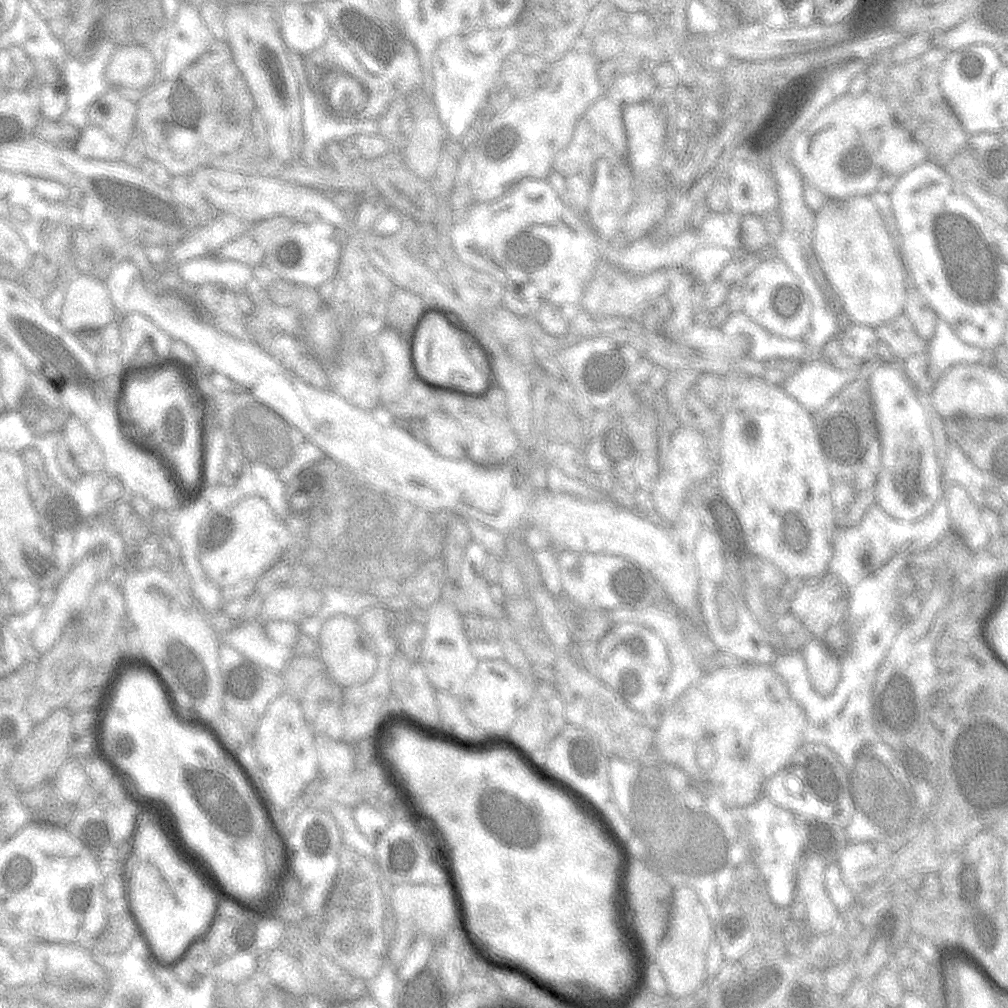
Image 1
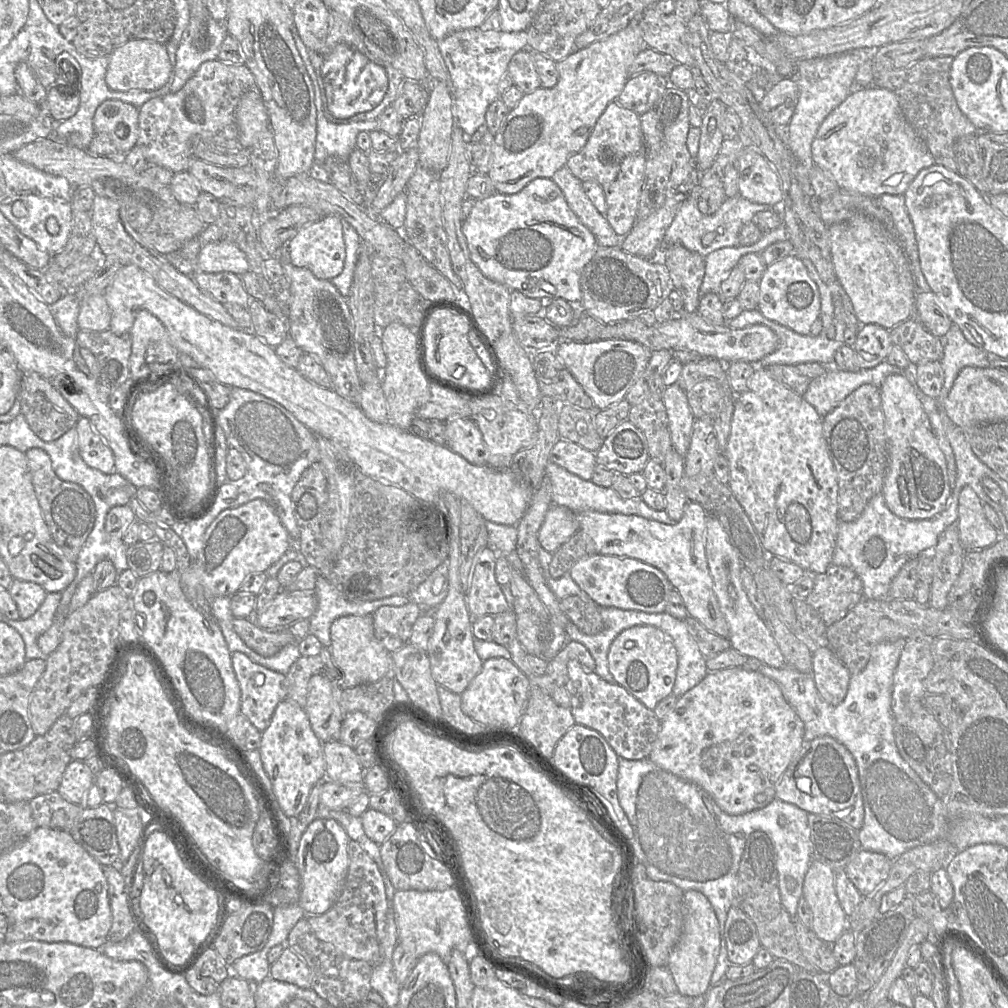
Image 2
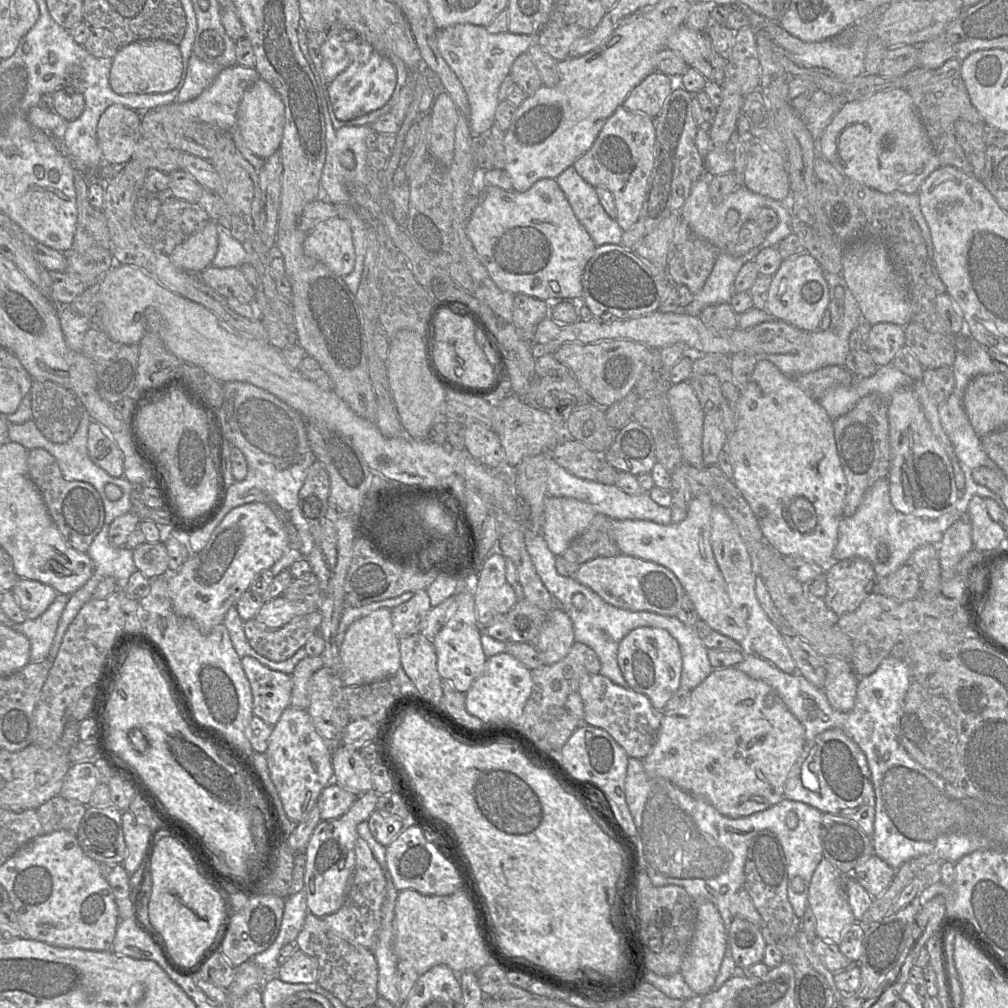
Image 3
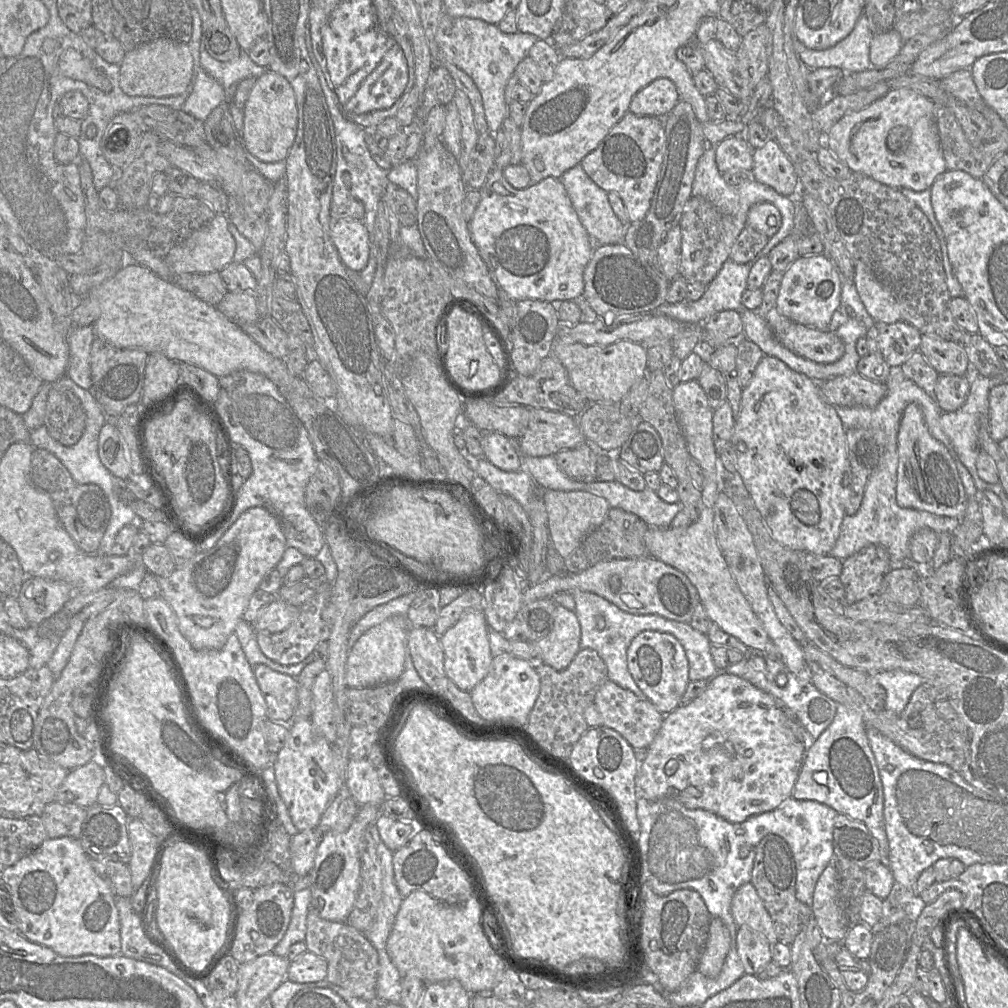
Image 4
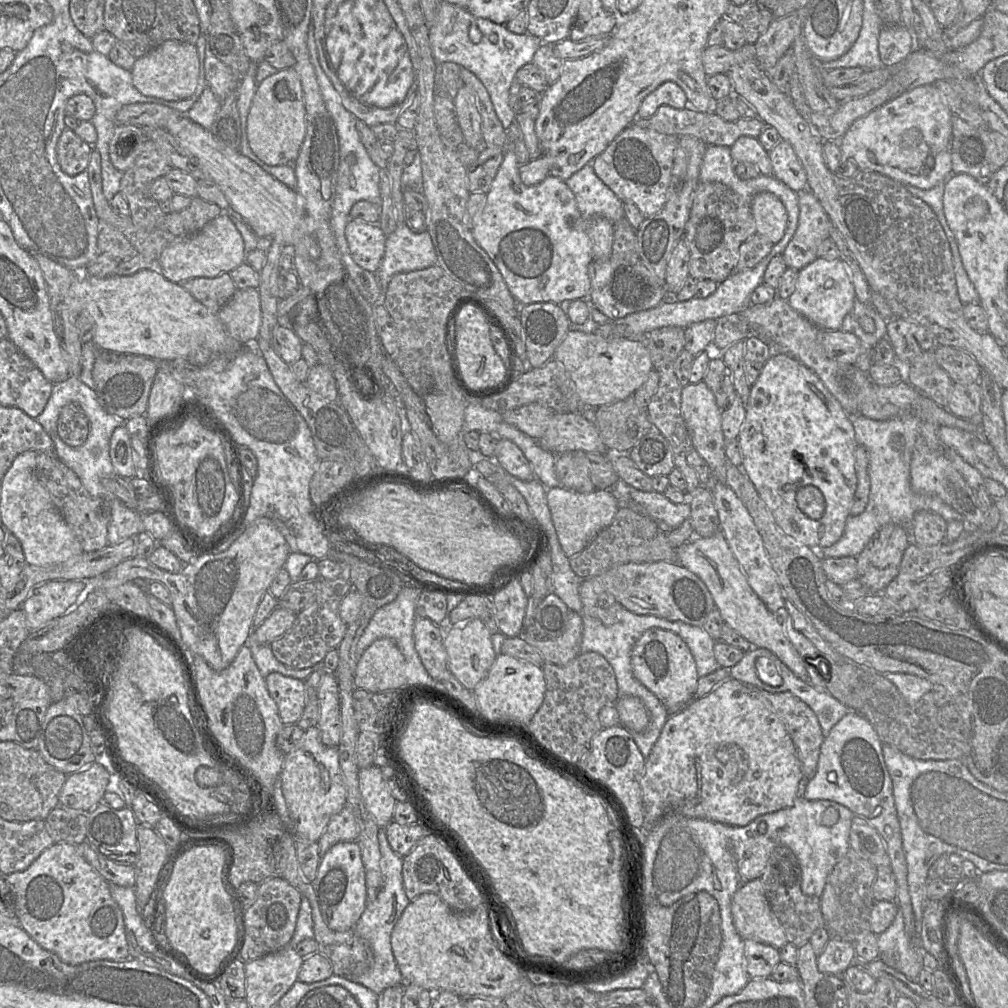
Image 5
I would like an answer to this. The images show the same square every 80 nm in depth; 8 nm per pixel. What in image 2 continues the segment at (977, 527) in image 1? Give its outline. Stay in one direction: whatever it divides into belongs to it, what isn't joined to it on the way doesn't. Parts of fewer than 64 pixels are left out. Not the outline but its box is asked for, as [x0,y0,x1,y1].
[957,486,1001,551]

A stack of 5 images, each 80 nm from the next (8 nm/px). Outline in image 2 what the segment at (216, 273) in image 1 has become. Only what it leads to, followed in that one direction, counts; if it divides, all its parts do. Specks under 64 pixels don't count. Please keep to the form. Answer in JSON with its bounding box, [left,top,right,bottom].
[193,239,250,276]

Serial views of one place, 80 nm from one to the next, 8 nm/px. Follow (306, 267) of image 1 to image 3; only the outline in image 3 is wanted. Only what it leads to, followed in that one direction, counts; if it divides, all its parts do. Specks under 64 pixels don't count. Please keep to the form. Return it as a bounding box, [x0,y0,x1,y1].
[304,219,355,276]

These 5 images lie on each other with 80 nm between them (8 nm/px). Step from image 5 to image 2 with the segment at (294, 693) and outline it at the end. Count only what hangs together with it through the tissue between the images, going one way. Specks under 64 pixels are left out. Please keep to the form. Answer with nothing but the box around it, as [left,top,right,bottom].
[231,652,287,732]

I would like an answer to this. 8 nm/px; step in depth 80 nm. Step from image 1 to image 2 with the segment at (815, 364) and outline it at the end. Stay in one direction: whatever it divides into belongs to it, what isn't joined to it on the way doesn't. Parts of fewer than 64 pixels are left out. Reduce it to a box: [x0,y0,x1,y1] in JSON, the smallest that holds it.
[802,361,902,417]

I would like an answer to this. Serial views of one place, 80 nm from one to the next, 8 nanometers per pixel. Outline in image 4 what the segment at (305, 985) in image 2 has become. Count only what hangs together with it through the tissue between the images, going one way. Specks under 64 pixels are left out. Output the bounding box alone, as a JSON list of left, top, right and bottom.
[287,951,327,983]

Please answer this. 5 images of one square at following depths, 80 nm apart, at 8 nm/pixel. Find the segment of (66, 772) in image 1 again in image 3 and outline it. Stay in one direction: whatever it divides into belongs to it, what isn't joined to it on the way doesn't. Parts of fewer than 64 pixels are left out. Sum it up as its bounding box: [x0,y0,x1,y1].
[60,763,98,805]

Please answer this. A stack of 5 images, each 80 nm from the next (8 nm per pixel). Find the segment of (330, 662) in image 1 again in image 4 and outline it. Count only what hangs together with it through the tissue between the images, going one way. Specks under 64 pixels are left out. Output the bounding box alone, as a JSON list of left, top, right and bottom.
[346,616,410,688]

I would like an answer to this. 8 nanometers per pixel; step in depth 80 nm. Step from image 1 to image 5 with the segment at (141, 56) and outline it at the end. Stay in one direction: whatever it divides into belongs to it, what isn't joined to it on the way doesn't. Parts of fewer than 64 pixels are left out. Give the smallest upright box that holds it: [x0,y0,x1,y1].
[132,40,200,101]

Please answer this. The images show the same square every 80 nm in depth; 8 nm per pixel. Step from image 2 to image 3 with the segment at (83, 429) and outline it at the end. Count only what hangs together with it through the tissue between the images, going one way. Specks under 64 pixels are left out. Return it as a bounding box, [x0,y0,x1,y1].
[88,421,123,478]

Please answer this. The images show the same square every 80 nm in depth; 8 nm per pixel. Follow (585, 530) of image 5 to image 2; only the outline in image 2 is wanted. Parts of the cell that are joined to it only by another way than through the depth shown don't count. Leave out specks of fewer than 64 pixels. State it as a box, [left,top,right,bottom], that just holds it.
[538,504,578,553]

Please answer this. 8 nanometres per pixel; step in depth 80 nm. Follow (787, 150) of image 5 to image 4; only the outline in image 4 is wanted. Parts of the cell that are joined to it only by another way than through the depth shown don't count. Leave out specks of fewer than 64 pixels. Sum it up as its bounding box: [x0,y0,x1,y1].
[752,140,799,195]

